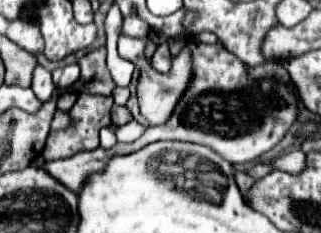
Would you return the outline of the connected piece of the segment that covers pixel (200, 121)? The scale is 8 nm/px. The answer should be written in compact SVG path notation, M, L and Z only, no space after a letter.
M193 40L187 44L193 52L193 80L189 90L183 94L181 102L177 104L173 116L161 126L149 126L141 138L131 144L117 142L111 150L91 150L79 152L75 156L43 162L43 168L49 176L59 180L63 186L79 192L83 182L91 172L103 170L107 160L115 154L129 154L135 152L151 142L157 140L183 140L195 142L211 148L219 156L223 156L231 164L249 162L271 150L291 128L291 122L297 116L297 92L293 86L283 86L275 80L251 80L247 74L247 66L221 44L203 44Z

